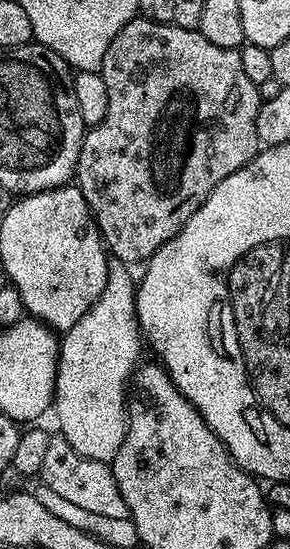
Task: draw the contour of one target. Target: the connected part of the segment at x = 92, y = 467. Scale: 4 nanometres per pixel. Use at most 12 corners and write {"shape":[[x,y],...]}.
{"shape":[[51,434],[41,482],[69,502],[128,517],[113,468]]}

